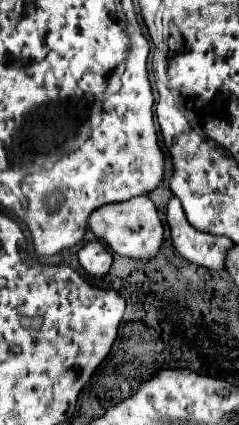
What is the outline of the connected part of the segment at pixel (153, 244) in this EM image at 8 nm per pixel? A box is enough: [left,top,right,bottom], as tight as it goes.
[88,195,164,261]

